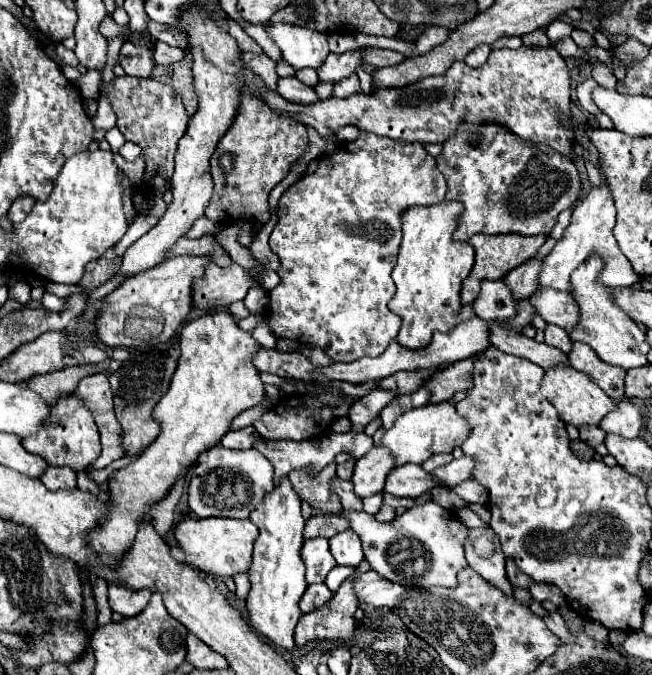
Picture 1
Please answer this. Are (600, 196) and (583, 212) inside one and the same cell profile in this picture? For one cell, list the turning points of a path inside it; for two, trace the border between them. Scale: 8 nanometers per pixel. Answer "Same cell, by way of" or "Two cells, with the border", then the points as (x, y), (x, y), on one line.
Same cell, by way of (589, 203)

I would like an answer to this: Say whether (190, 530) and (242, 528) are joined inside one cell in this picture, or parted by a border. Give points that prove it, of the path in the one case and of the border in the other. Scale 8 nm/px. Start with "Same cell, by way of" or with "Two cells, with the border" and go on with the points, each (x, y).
Same cell, by way of (234, 535)

